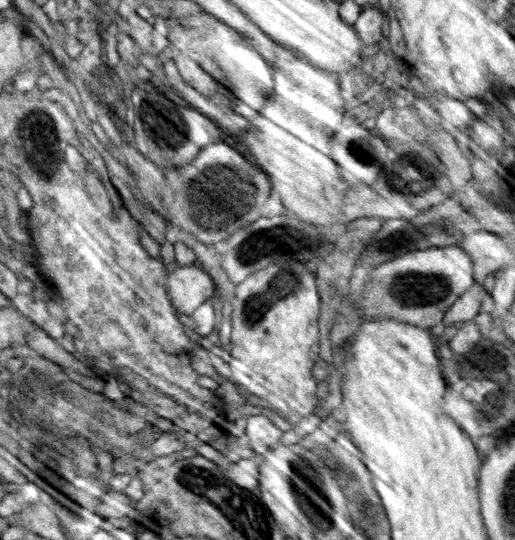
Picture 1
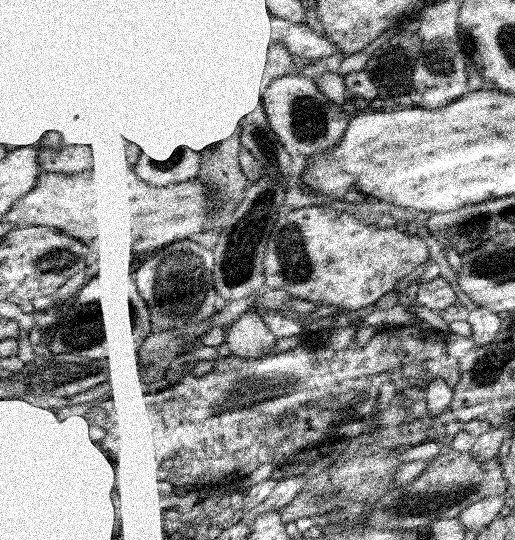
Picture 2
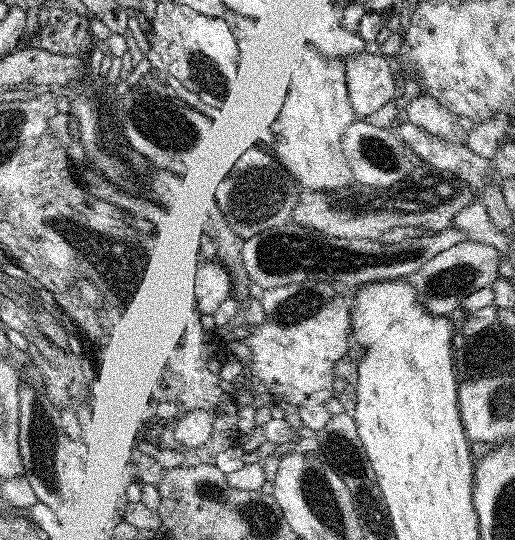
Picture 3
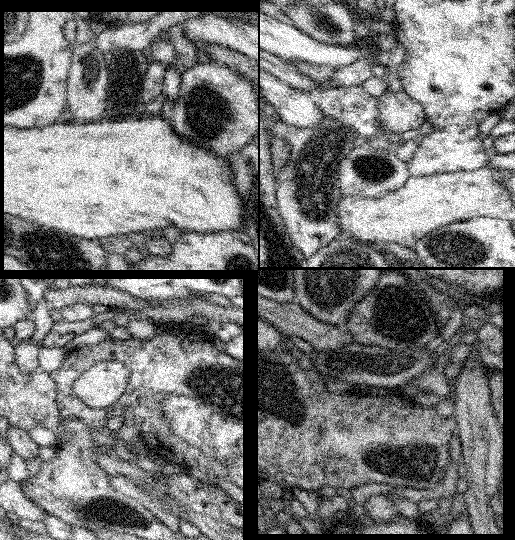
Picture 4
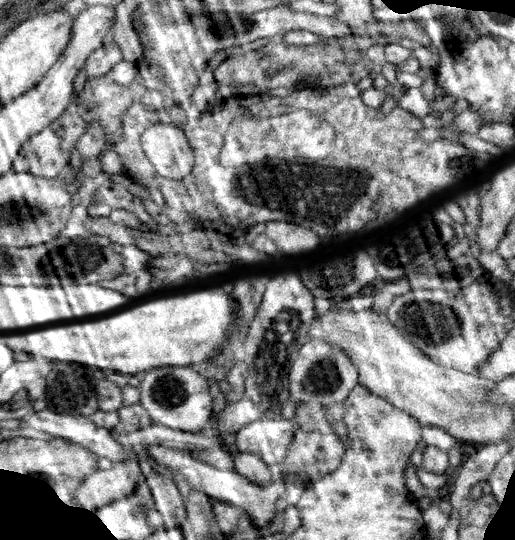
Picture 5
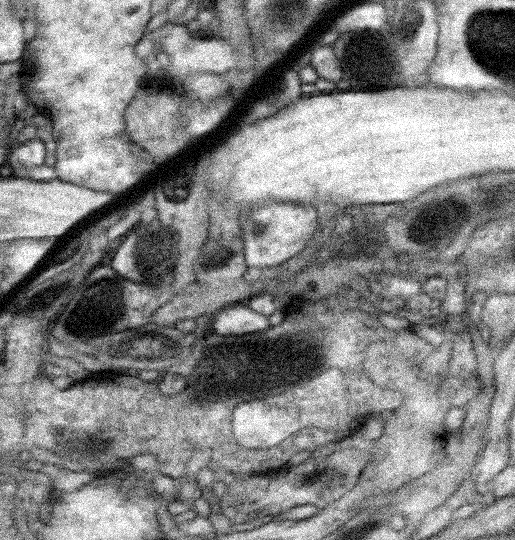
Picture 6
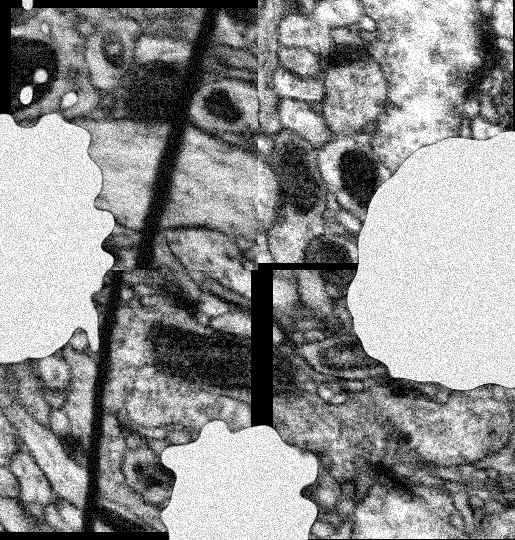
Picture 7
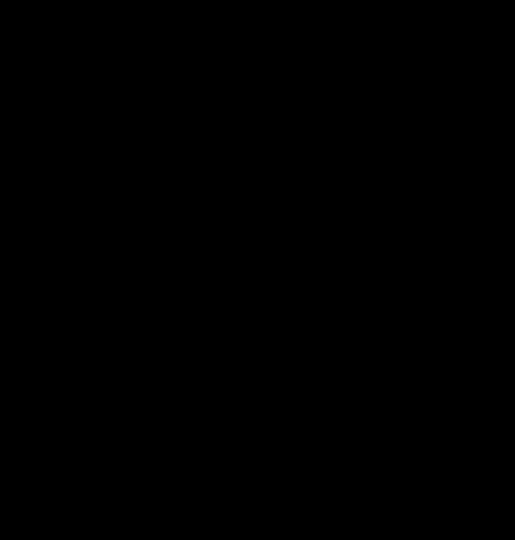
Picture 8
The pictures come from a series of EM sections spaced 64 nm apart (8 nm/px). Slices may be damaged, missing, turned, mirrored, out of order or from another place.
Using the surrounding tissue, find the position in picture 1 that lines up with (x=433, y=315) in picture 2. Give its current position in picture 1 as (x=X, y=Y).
(x=241, y=430)

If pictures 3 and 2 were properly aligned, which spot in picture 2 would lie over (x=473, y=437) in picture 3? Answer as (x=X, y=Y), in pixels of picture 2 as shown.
(x=461, y=90)

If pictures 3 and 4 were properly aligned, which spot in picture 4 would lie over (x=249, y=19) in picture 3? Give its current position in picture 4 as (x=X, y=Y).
(x=503, y=202)

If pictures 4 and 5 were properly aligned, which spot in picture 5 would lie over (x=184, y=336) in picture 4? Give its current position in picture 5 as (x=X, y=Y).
(x=226, y=220)

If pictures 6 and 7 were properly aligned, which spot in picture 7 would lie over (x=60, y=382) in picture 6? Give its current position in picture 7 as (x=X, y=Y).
(x=444, y=395)

